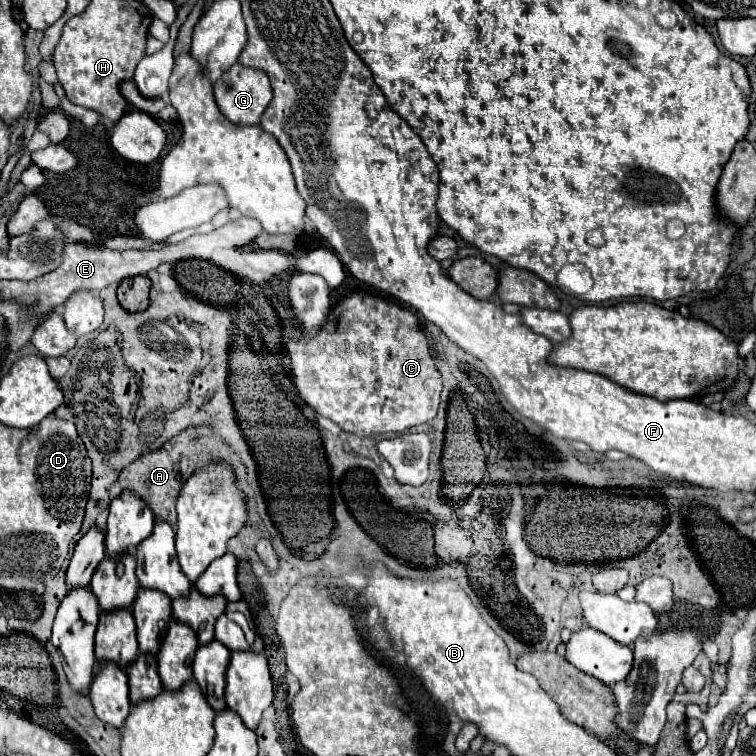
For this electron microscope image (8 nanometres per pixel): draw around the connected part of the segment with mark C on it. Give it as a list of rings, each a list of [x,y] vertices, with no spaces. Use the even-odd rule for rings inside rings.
[[[353,292],[329,310],[323,328],[311,340],[287,340],[285,352],[291,358],[293,384],[299,396],[321,416],[331,418],[341,430],[361,438],[401,434],[411,426],[435,418],[441,394],[441,372],[431,356],[429,340],[421,328],[419,316],[399,304],[369,294]]]

